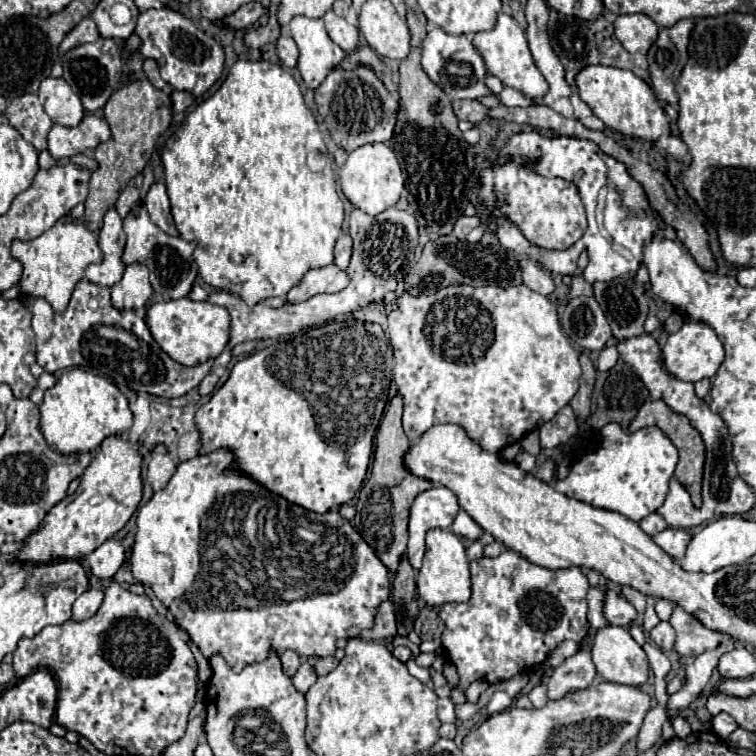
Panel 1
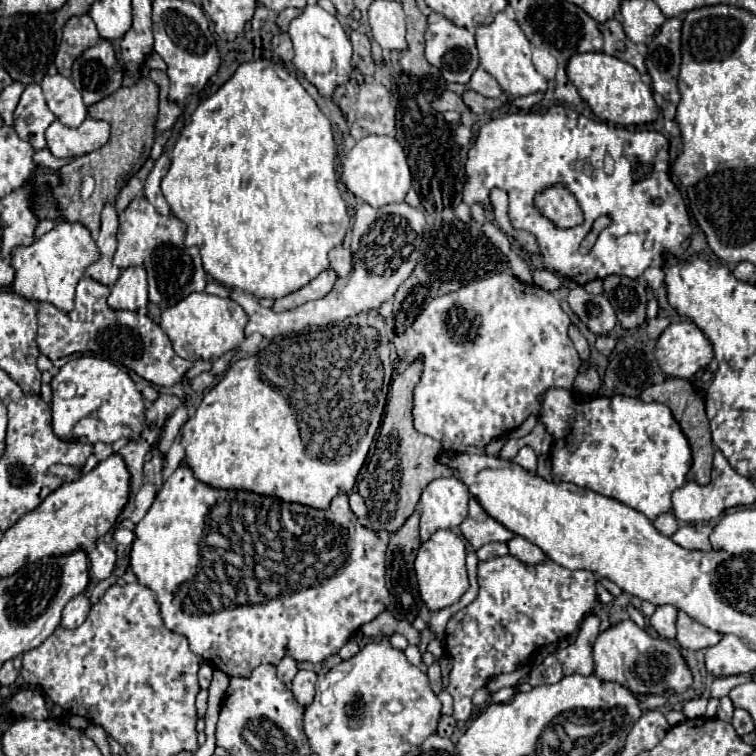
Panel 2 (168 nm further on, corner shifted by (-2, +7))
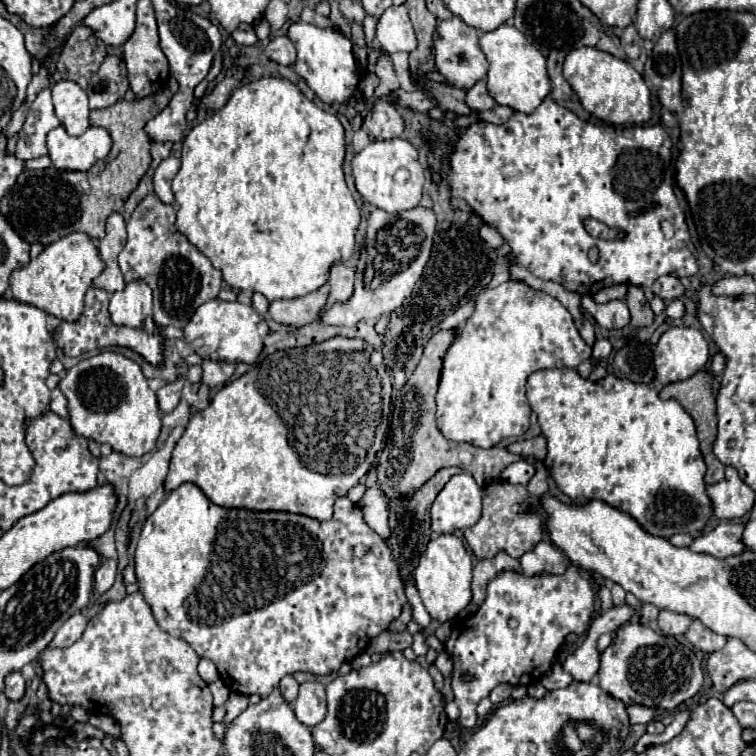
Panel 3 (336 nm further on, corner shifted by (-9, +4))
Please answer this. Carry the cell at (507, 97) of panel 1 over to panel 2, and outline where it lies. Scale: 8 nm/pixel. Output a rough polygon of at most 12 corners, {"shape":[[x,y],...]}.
{"shape":[[481,67],[471,75],[471,89],[483,97],[501,97],[497,81]]}

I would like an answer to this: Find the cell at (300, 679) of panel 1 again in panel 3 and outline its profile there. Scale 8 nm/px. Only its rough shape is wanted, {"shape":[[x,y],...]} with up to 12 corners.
{"shape":[[304,682],[294,714],[316,726],[326,714],[324,684]]}

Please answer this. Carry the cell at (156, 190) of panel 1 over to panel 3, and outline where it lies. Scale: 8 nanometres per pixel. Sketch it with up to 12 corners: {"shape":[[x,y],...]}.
{"shape":[[170,156],[154,172],[154,194],[172,204],[180,160]]}

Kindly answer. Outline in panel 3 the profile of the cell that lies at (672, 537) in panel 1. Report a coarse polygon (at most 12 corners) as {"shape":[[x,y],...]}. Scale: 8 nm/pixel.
{"shape":[[720,522],[688,546],[716,558],[742,554],[744,524]]}

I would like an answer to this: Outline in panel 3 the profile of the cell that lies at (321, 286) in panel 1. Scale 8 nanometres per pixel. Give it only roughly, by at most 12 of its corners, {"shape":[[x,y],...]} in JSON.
{"shape":[[324,284],[306,296],[270,302],[272,320],[310,324],[328,300]]}

